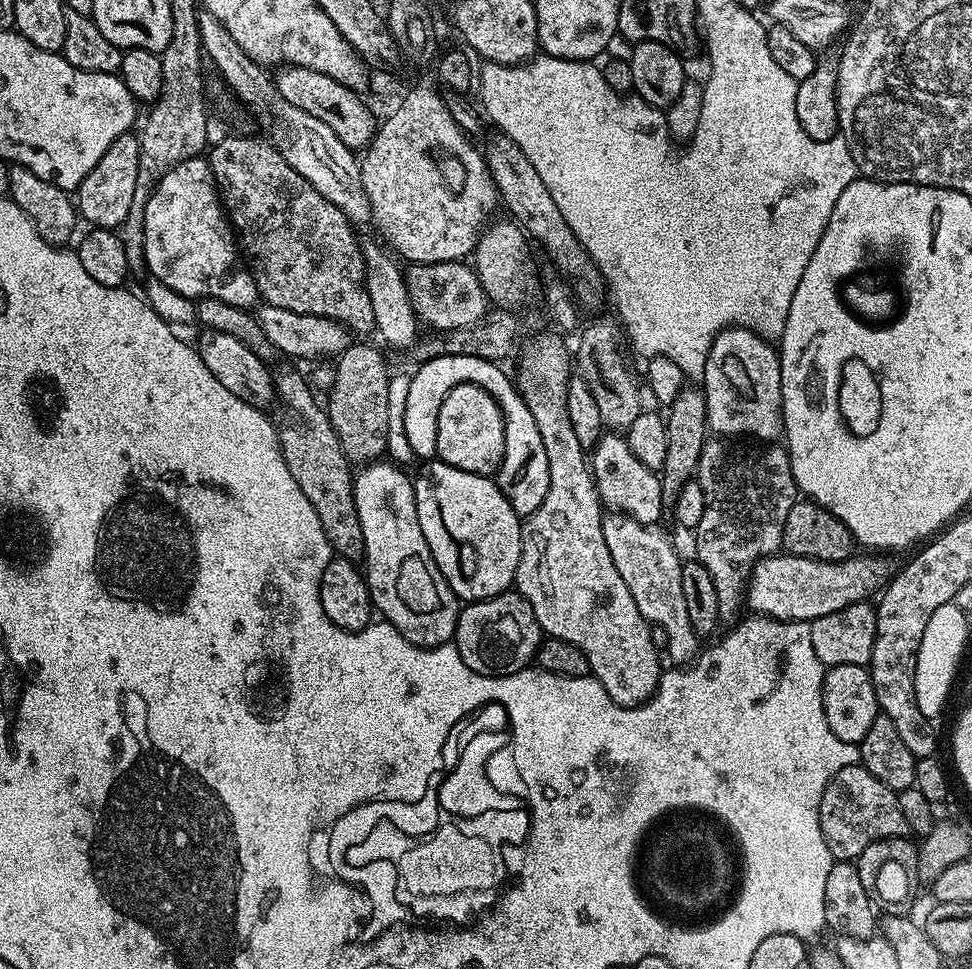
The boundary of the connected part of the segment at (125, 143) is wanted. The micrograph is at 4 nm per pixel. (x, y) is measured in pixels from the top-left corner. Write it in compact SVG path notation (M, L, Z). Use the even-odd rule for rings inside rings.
M139 135L120 136L110 146L110 150L98 158L98 166L94 166L94 170L90 170L79 188L75 189L74 203L79 215L83 219L85 216L92 228L116 230L126 220L130 206L133 205L134 186L137 185L139 146Z

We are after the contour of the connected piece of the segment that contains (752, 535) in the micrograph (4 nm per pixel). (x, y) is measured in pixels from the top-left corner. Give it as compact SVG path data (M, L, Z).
M708 438L695 473L704 491L706 510L702 510L702 522L694 529L694 556L714 578L718 610L724 622L735 621L741 615L740 607L743 609L746 604L748 578L757 560L781 551L786 514L798 502L787 447L772 446L769 452L761 454L760 460L742 461L739 472L736 452L728 444L731 443L724 438Z

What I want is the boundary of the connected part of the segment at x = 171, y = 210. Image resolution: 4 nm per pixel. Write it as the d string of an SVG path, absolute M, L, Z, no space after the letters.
M195 158L176 164L156 182L145 208L144 267L148 272L152 271L151 279L160 280L170 290L193 301L209 296L222 298L222 302L230 302L230 306L251 309L260 300L260 291L256 289L252 273L242 259L241 249L234 239L234 229L222 207L220 189L216 186L207 159Z

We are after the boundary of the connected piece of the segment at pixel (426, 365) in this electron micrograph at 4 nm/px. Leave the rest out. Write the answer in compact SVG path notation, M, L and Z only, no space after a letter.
M450 354L430 357L419 366L421 368L417 372L411 373L412 381L406 397L405 426L410 450L414 450L417 458L435 457L436 419L443 399L460 383L477 384L493 396L504 415L505 456L494 476L495 482L502 490L506 502L514 506L517 516L523 518L534 514L534 510L542 506L546 490L550 490L550 466L546 463L546 446L542 446L542 434L538 434L538 422L534 422L534 414L530 414L530 406L526 406L521 391L512 386L511 378L499 368L501 365L486 358Z

